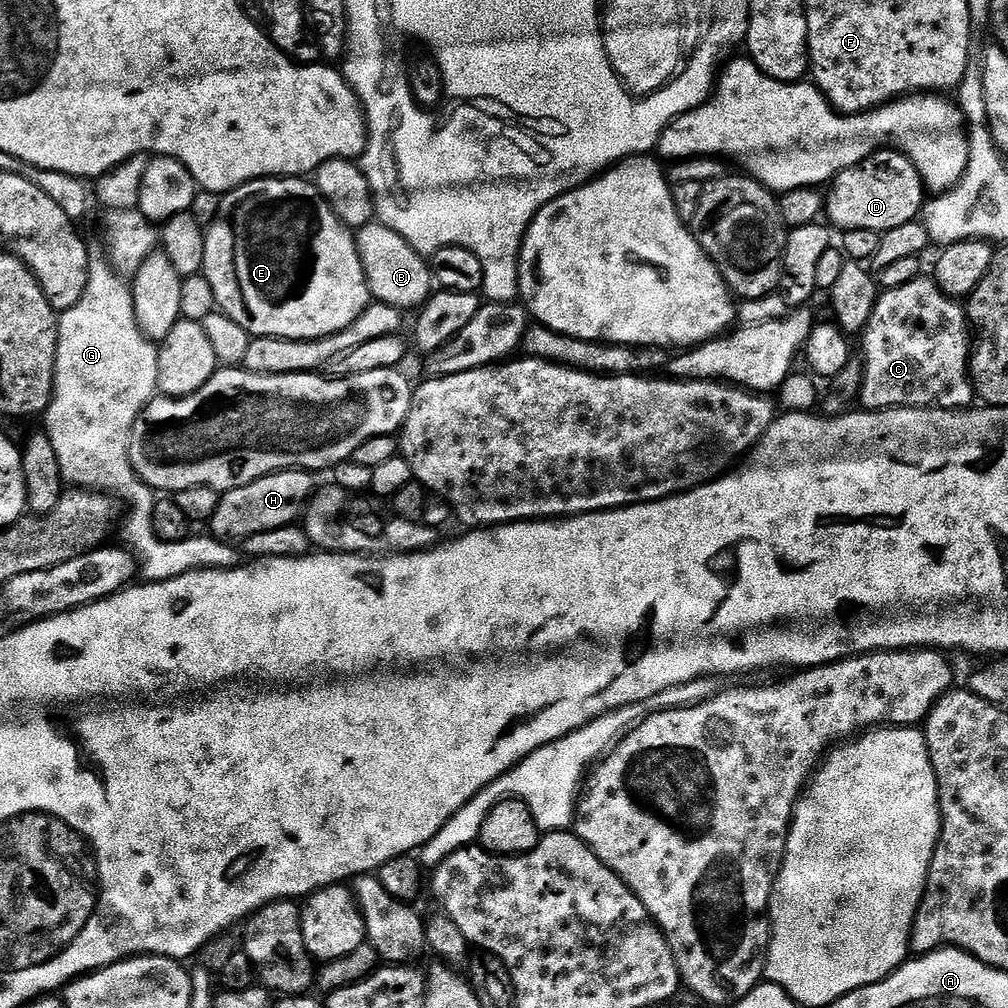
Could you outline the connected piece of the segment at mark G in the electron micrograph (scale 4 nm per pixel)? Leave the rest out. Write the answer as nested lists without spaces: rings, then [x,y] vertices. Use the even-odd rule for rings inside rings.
[[[92,246],[89,247],[88,250],[88,281],[86,282],[86,290],[82,294],[82,298],[78,298],[78,302],[74,307],[70,310],[66,310],[58,320],[58,327],[60,333],[58,334],[58,350],[56,351],[56,373],[54,374],[54,386],[52,387],[52,401],[50,402],[50,406],[48,407],[48,411],[43,413],[42,421],[44,420],[44,424],[42,424],[43,431],[48,433],[48,437],[50,438],[50,442],[54,445],[54,454],[58,454],[58,466],[62,470],[62,478],[64,479],[65,485],[68,486],[75,486],[78,488],[87,488],[89,490],[95,490],[97,492],[106,492],[111,494],[117,501],[123,502],[125,500],[128,503],[128,517],[124,520],[124,540],[123,543],[127,545],[129,549],[134,553],[137,561],[138,561],[138,572],[141,577],[145,581],[148,582],[155,582],[158,580],[169,580],[170,578],[178,578],[182,574],[186,574],[187,572],[193,572],[194,570],[198,570],[199,568],[238,568],[241,567],[242,564],[242,552],[239,547],[235,543],[232,542],[221,542],[219,539],[216,538],[207,538],[208,540],[203,540],[202,537],[193,535],[191,538],[184,541],[183,544],[179,546],[173,546],[170,542],[162,542],[157,536],[154,534],[154,522],[152,521],[152,511],[154,510],[154,506],[156,505],[156,501],[158,499],[157,493],[153,491],[153,489],[149,488],[147,484],[144,483],[143,480],[140,479],[140,476],[134,469],[132,469],[132,463],[130,462],[130,454],[128,453],[128,447],[130,446],[130,434],[132,433],[132,427],[134,426],[134,422],[138,418],[138,414],[140,411],[147,406],[148,403],[152,401],[152,397],[157,395],[160,383],[158,382],[158,370],[160,369],[160,354],[157,348],[157,345],[153,343],[153,341],[149,340],[147,336],[145,336],[144,331],[140,329],[138,326],[138,322],[136,321],[136,315],[134,314],[134,298],[132,297],[132,290],[129,284],[129,281],[125,279],[124,276],[119,274],[109,263],[108,257],[105,253],[105,249],[103,247]]]

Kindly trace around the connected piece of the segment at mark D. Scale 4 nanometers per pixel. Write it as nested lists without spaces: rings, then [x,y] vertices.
[[[878,150],[860,164],[839,172],[836,179],[831,181],[828,190],[827,219],[844,232],[874,230],[883,234],[894,230],[894,226],[906,226],[906,222],[921,215],[926,203],[924,179],[918,174],[914,162],[910,162],[908,156],[895,150]]]

